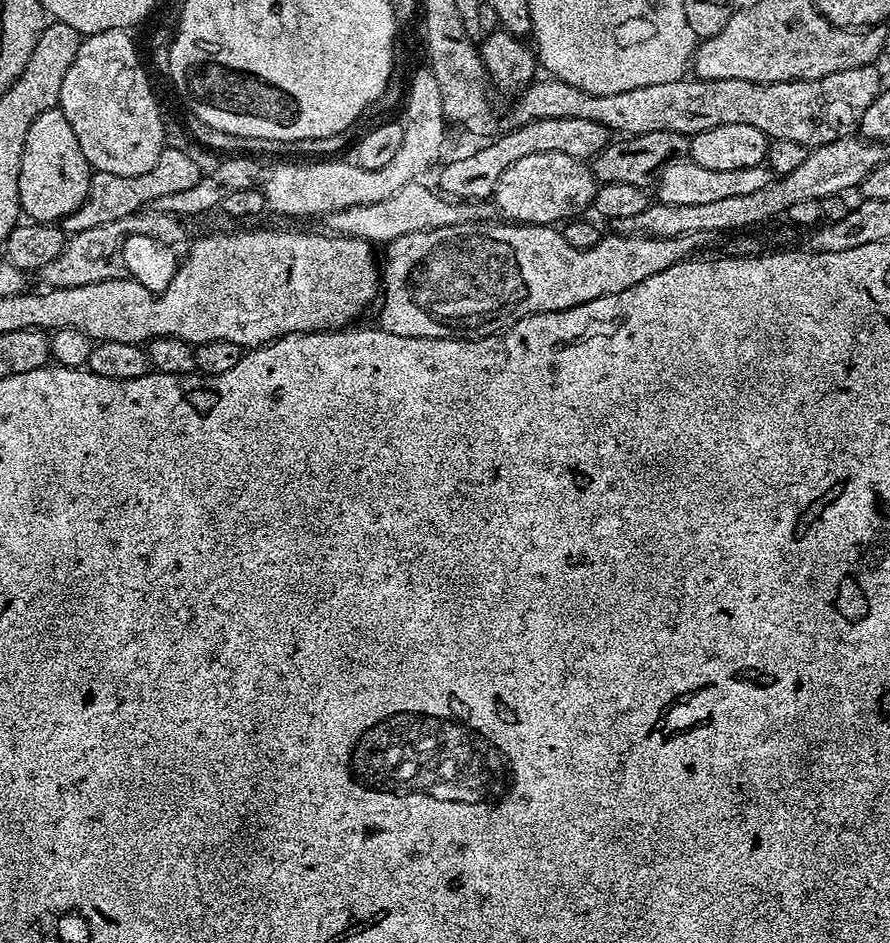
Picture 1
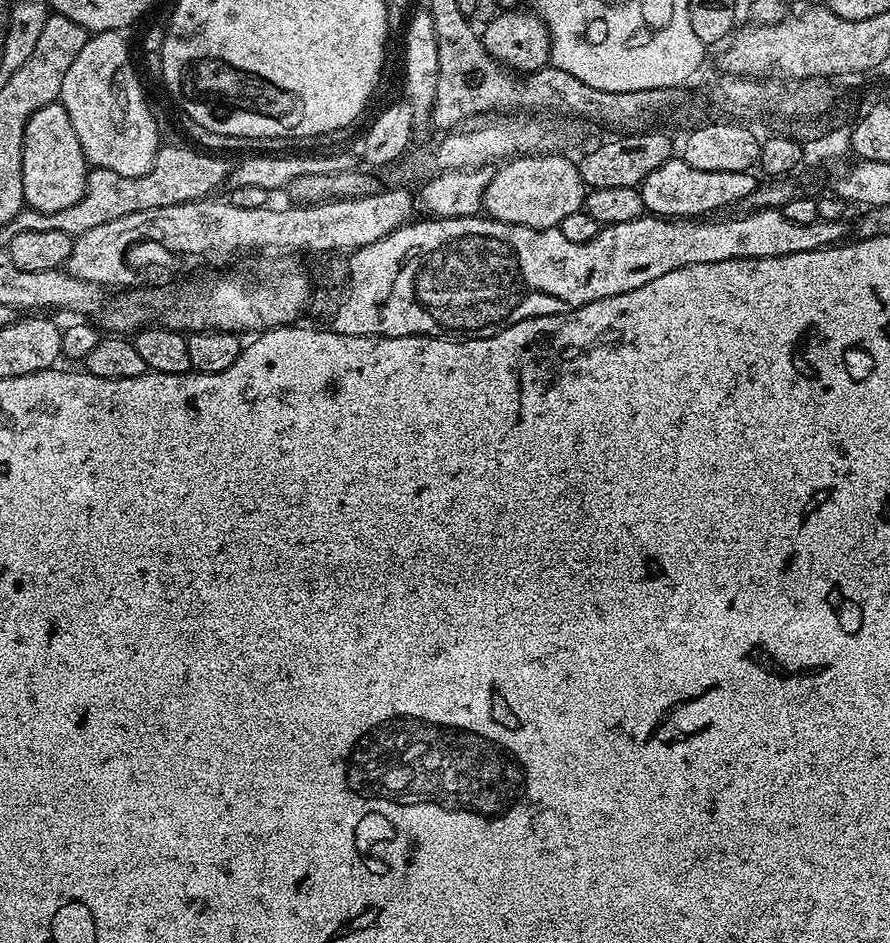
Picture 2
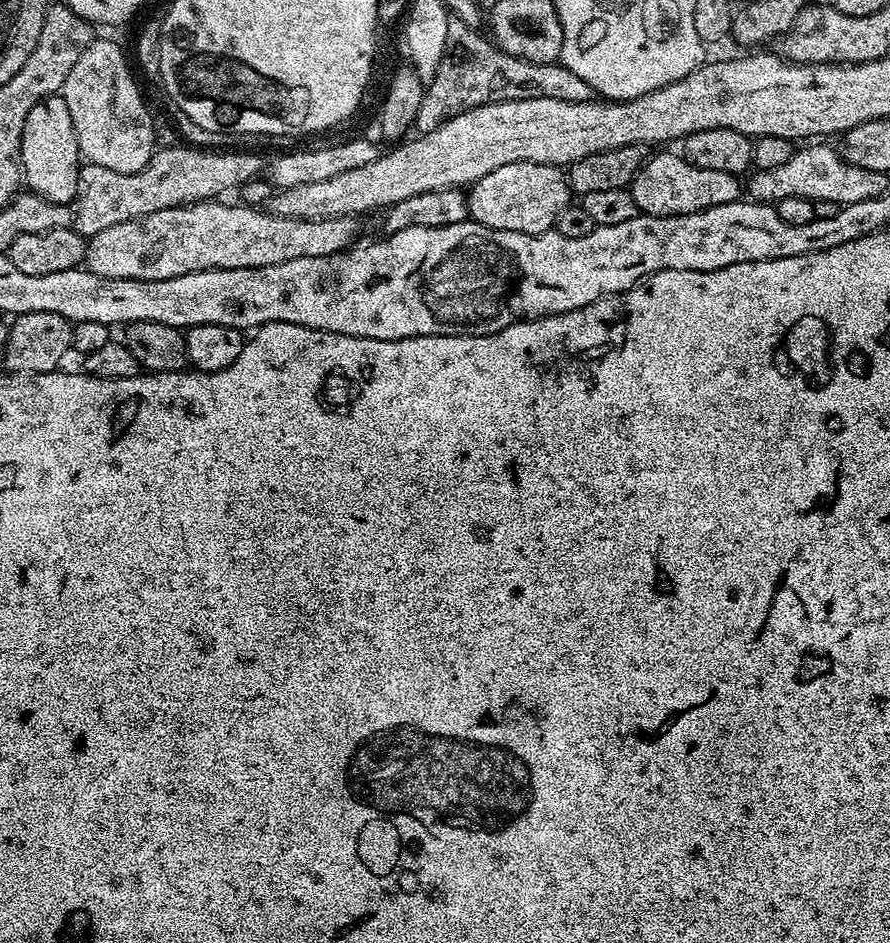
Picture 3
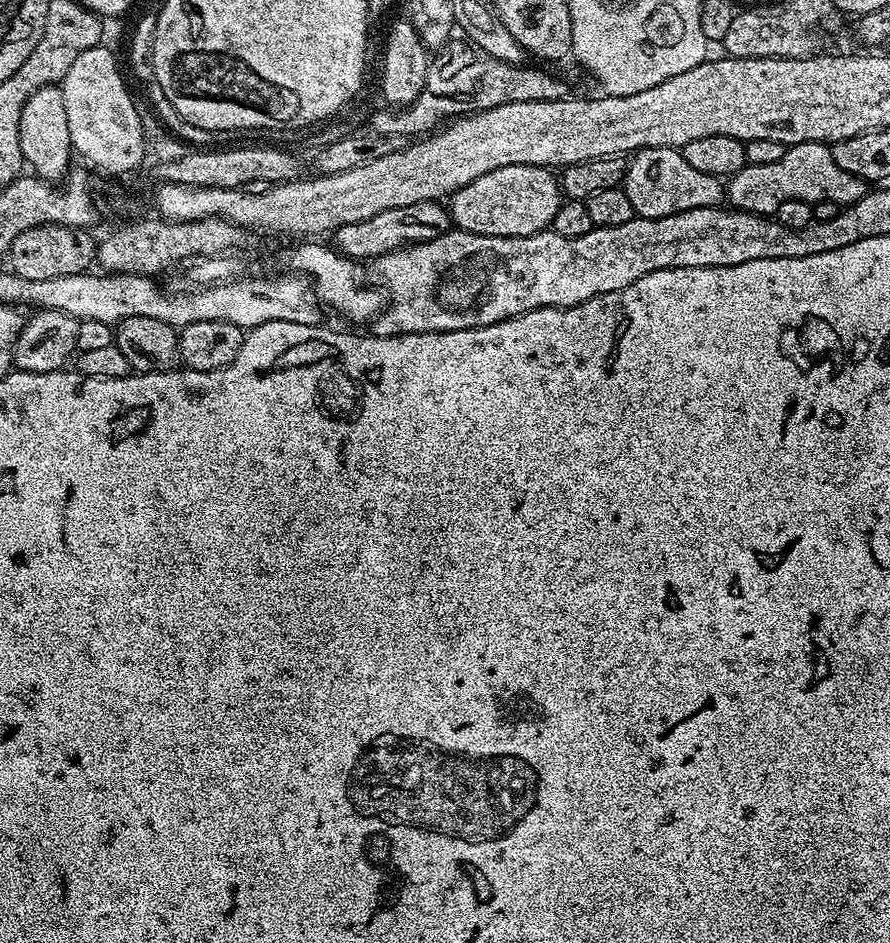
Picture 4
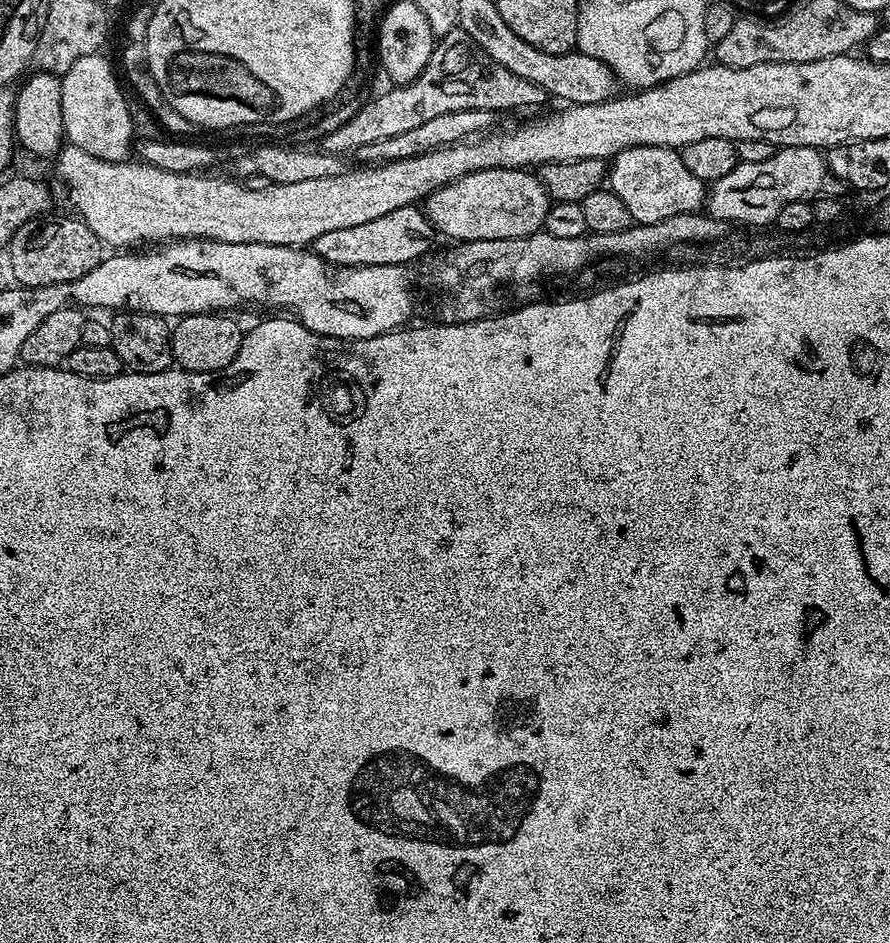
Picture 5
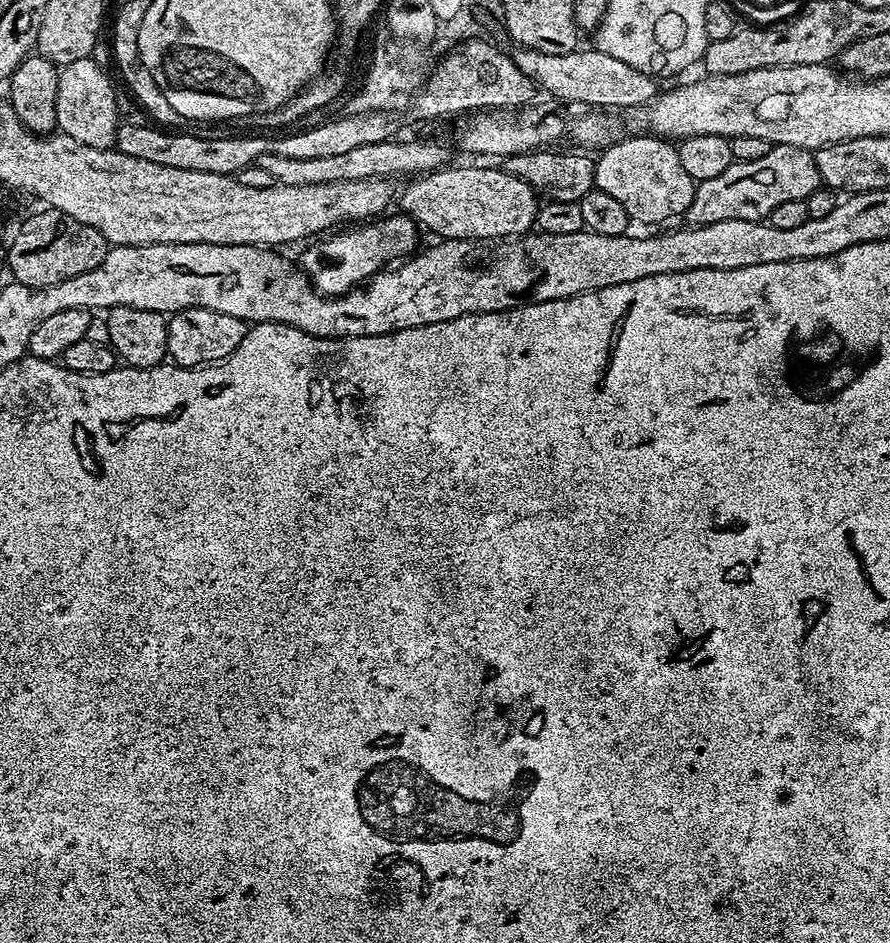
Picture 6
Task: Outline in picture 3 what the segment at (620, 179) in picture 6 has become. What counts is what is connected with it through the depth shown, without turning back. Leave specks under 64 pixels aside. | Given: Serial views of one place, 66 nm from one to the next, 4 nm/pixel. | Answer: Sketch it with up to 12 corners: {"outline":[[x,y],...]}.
{"outline":[[660,150],[630,191],[646,216],[741,199],[740,176]]}

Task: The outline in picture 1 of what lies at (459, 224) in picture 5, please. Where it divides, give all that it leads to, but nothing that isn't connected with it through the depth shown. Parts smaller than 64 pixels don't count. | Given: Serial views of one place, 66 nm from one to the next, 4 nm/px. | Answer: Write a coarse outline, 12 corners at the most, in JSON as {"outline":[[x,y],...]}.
{"outline":[[526,154],[498,178],[507,221],[556,226],[597,187],[570,154]]}

